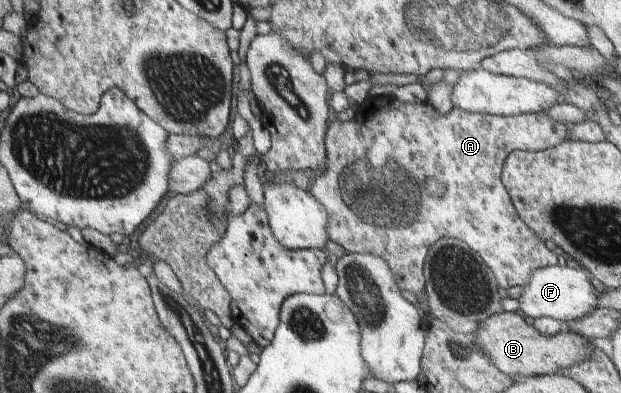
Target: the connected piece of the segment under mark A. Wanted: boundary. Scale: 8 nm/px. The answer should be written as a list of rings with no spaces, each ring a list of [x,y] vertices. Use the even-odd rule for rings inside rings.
[[[374,96],[369,99],[367,104],[359,106],[359,111],[356,116],[350,118],[349,121],[335,120],[330,126],[326,135],[325,141],[327,146],[327,155],[329,158],[329,165],[327,169],[315,180],[311,185],[311,193],[316,200],[322,202],[328,212],[330,212],[330,226],[328,226],[328,236],[330,240],[341,245],[348,253],[360,253],[360,254],[378,254],[380,258],[386,258],[386,262],[394,268],[394,274],[398,276],[398,286],[406,292],[412,292],[417,297],[417,303],[424,305],[426,302],[426,258],[429,257],[430,249],[434,246],[435,242],[438,242],[441,238],[452,237],[466,241],[485,261],[486,264],[494,272],[496,276],[495,281],[500,284],[500,288],[507,290],[513,286],[526,286],[536,270],[546,268],[547,266],[556,266],[558,264],[558,255],[552,251],[552,246],[547,244],[528,226],[522,222],[522,217],[518,214],[517,207],[513,202],[513,198],[510,196],[509,190],[506,188],[503,182],[502,173],[505,168],[505,162],[507,158],[515,150],[522,149],[523,151],[541,151],[548,150],[548,148],[554,148],[554,146],[560,146],[562,142],[566,140],[573,140],[570,138],[571,123],[562,124],[551,118],[544,113],[530,113],[519,114],[518,116],[508,115],[490,115],[488,113],[474,113],[468,110],[462,110],[462,108],[452,108],[452,112],[448,112],[446,116],[440,114],[432,104],[428,101],[422,103],[405,103],[398,100],[393,96]],[[430,178],[438,178],[442,182],[446,182],[446,194],[442,198],[438,198],[436,194],[432,194],[428,190],[428,180]]]

